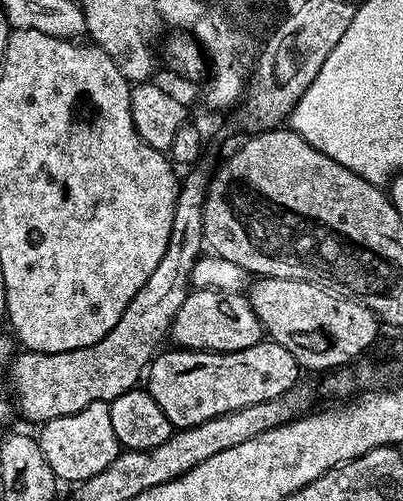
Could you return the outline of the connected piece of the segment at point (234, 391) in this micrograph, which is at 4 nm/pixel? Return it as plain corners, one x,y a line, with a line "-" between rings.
262,341
242,351
186,351
184,349
162,350
147,368
147,390
163,413
172,421
174,428
197,427
200,423
211,421
221,414
243,409
257,402
271,401
285,391
298,386
299,365
283,345
272,341

